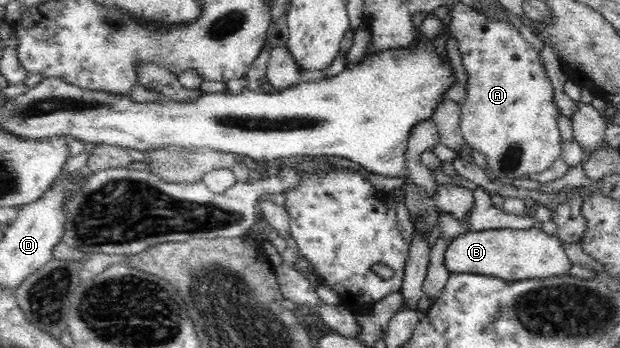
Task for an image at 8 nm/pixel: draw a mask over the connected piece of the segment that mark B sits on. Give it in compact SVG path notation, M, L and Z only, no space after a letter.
M535 227L468 230L453 238L445 254L445 267L450 274L483 274L507 281L553 278L569 273L572 266L561 239Z

